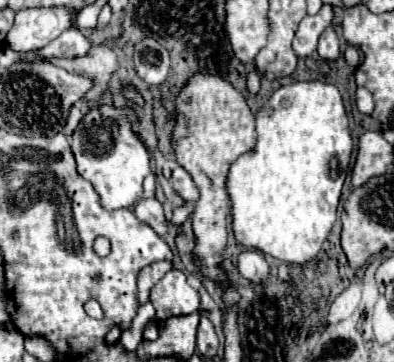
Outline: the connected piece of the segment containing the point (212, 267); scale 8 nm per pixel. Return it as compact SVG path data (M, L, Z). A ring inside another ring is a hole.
M194 72L180 94L176 96L176 116L174 116L174 130L172 130L172 148L176 154L176 162L192 176L194 184L200 190L200 198L194 204L194 214L192 214L192 226L194 234L198 238L194 252L200 256L200 266L202 272L208 274L210 278L224 280L220 272L220 262L224 256L224 246L226 246L226 218L230 214L230 198L226 194L226 174L230 164L242 156L244 152L254 150L258 134L254 130L254 114L250 106L246 104L246 98L242 96L240 90L236 90L224 76L220 74L210 74L210 72Z

